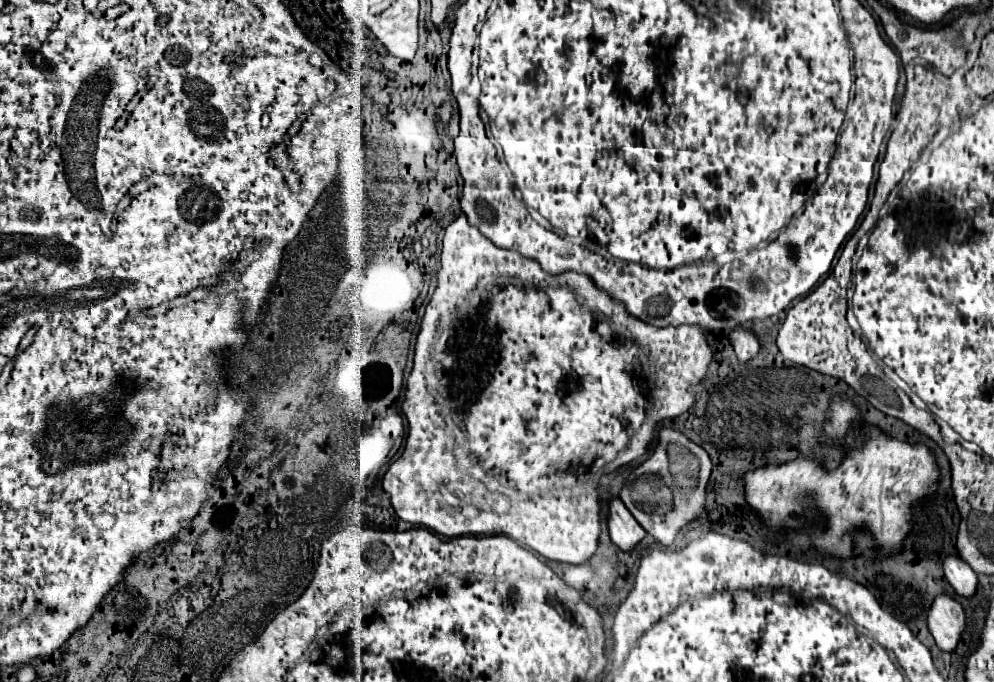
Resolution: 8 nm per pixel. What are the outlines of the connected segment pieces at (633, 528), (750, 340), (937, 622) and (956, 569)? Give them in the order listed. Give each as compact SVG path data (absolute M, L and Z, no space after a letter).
M612 497L608 501L608 531L610 539L622 551L630 551L646 535L646 531L638 525L638 521L630 515L630 511L618 497Z
M738 327L736 331L730 333L730 343L732 343L732 347L734 347L740 363L746 363L752 357L756 357L758 349L760 349L758 339L754 337L754 333L750 333L750 331L742 329L742 327Z
M942 593L934 599L928 611L928 631L932 633L936 645L942 651L954 651L964 629L964 623L964 609L952 595Z
M948 555L944 559L944 575L958 595L964 595L964 597L974 595L978 579L976 579L976 573L972 569L968 569L968 565L962 557Z

